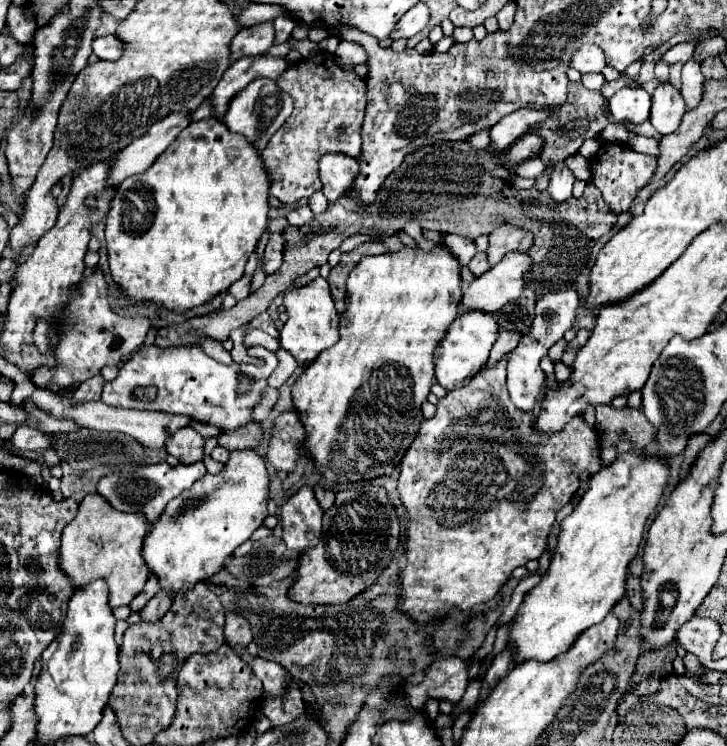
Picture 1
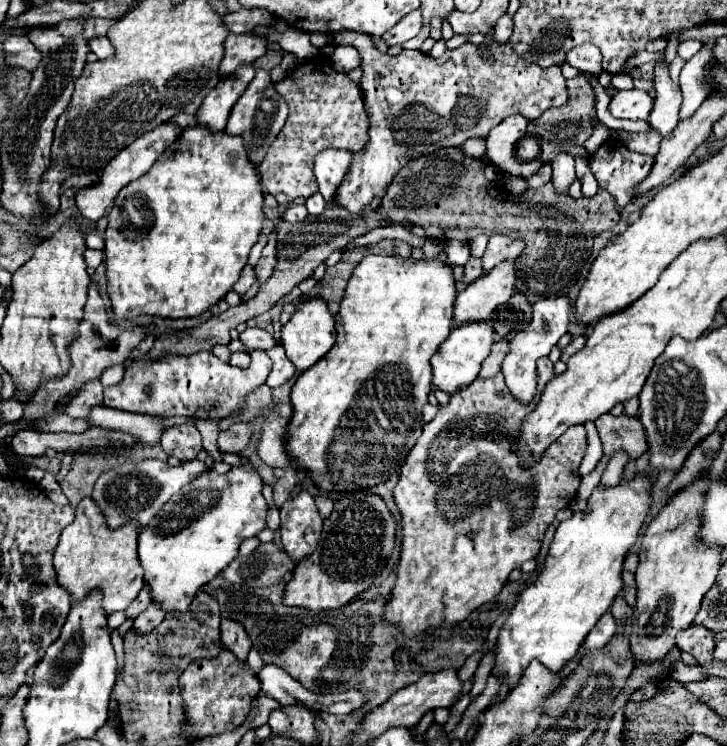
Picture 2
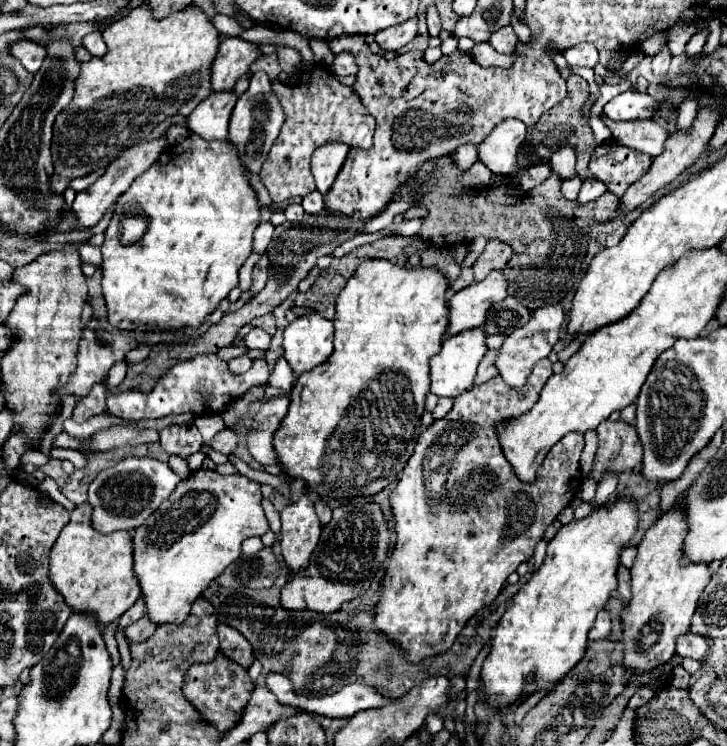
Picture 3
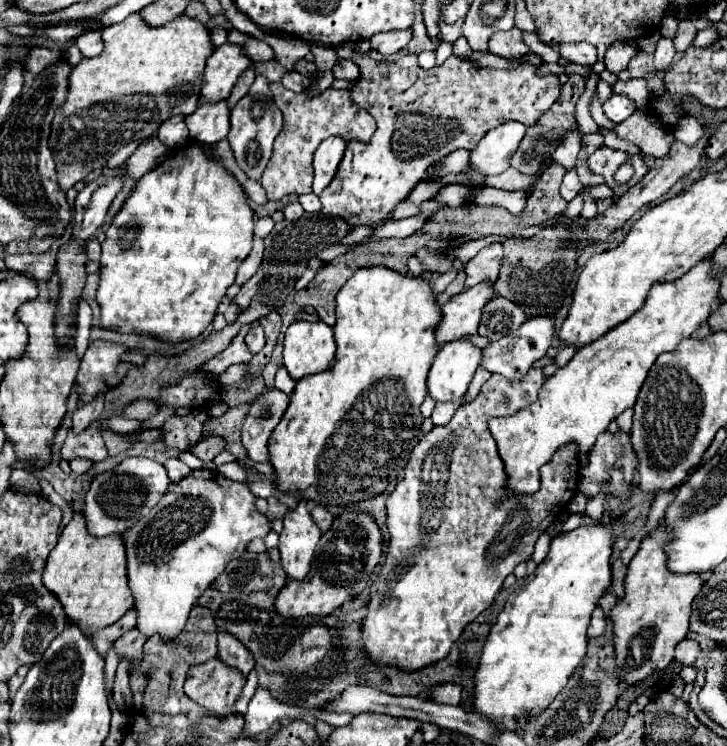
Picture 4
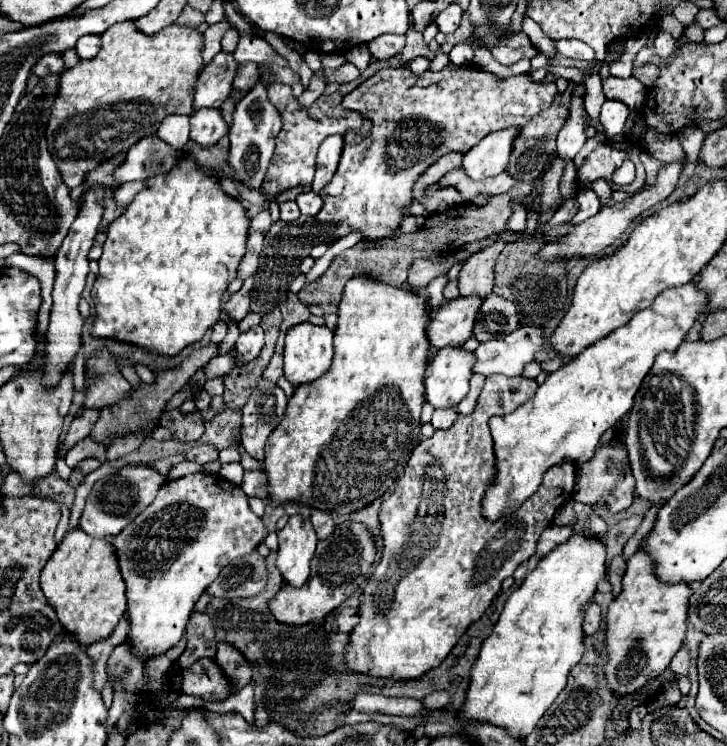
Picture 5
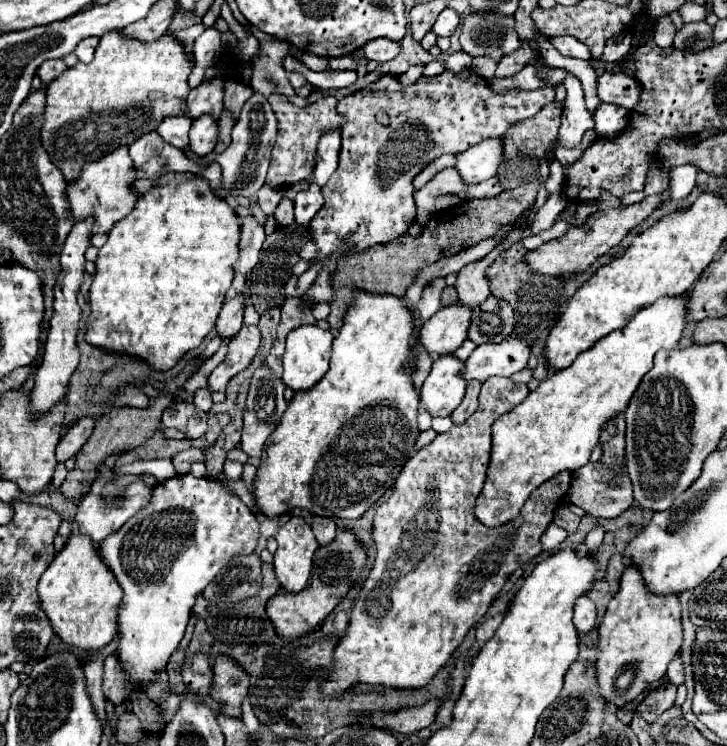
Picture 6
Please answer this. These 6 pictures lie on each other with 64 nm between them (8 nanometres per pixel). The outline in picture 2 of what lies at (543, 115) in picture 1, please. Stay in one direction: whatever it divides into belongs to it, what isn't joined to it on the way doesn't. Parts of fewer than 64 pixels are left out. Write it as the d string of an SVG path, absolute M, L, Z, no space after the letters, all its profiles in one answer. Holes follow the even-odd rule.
M510 116L508 120L502 120L486 136L486 154L484 154L484 158L488 162L492 162L494 166L498 166L500 170L508 172L508 174L522 176L522 178L532 176L542 163L538 159L525 162L518 160L516 156L512 156L512 146L522 136L526 136L526 126L528 126L528 120L524 120L524 116Z

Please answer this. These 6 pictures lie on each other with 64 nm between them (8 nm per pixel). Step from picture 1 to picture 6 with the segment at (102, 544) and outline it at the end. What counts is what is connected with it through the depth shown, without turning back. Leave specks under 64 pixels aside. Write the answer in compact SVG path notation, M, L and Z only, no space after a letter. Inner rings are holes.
M72 534L38 582L42 608L62 642L78 650L100 650L116 636L122 588L88 536Z

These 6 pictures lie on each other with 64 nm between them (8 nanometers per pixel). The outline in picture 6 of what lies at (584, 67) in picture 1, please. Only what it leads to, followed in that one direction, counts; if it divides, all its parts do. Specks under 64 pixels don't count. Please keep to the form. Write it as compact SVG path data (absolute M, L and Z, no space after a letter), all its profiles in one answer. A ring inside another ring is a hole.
M556 36L556 38L550 38L550 42L564 56L572 56L572 58L580 58L580 60L592 60L590 48L572 36Z

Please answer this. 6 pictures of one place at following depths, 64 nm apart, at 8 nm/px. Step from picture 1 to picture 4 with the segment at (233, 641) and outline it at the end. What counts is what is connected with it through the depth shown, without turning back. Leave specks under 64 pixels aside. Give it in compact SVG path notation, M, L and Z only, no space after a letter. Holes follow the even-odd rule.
M218 632L218 658L228 666L238 668L244 676L248 676L248 672L254 668L248 648L244 648L236 636L228 636L228 632Z

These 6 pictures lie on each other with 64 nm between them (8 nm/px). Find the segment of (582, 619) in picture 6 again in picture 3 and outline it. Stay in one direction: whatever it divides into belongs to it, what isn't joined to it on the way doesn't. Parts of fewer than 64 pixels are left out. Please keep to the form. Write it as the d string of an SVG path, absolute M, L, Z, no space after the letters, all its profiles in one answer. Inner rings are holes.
M602 610L592 626L592 630L588 632L588 642L598 642L598 640L604 640L604 636L608 636L608 632L612 630L612 620L610 620L610 614L608 610Z

